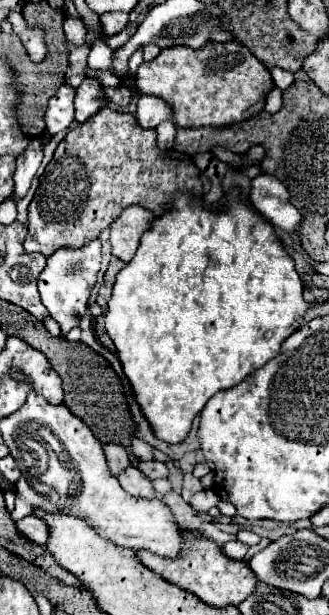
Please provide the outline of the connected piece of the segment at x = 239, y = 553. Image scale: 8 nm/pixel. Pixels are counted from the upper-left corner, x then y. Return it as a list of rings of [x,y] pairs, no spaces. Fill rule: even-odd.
[[[238,540],[226,542],[222,548],[224,548],[226,556],[228,556],[228,558],[234,558],[234,560],[244,560],[244,556],[246,556],[246,552],[248,552],[248,546],[242,544],[242,542],[238,542]]]

